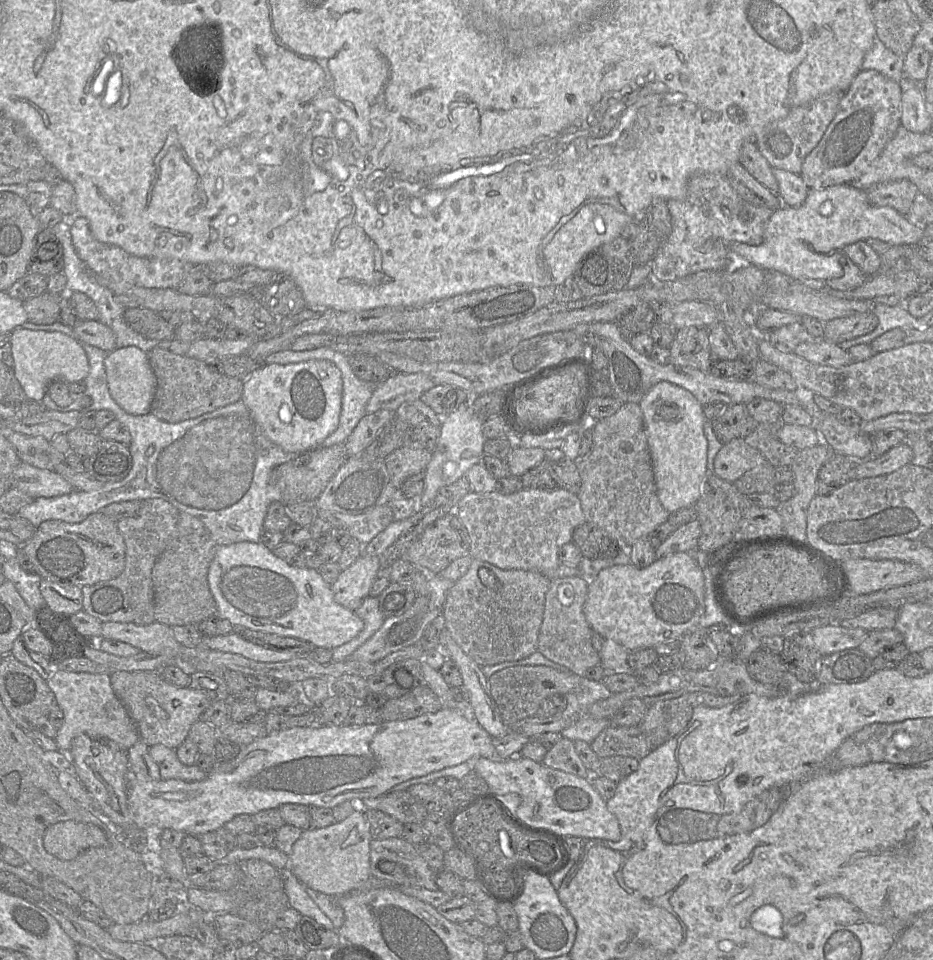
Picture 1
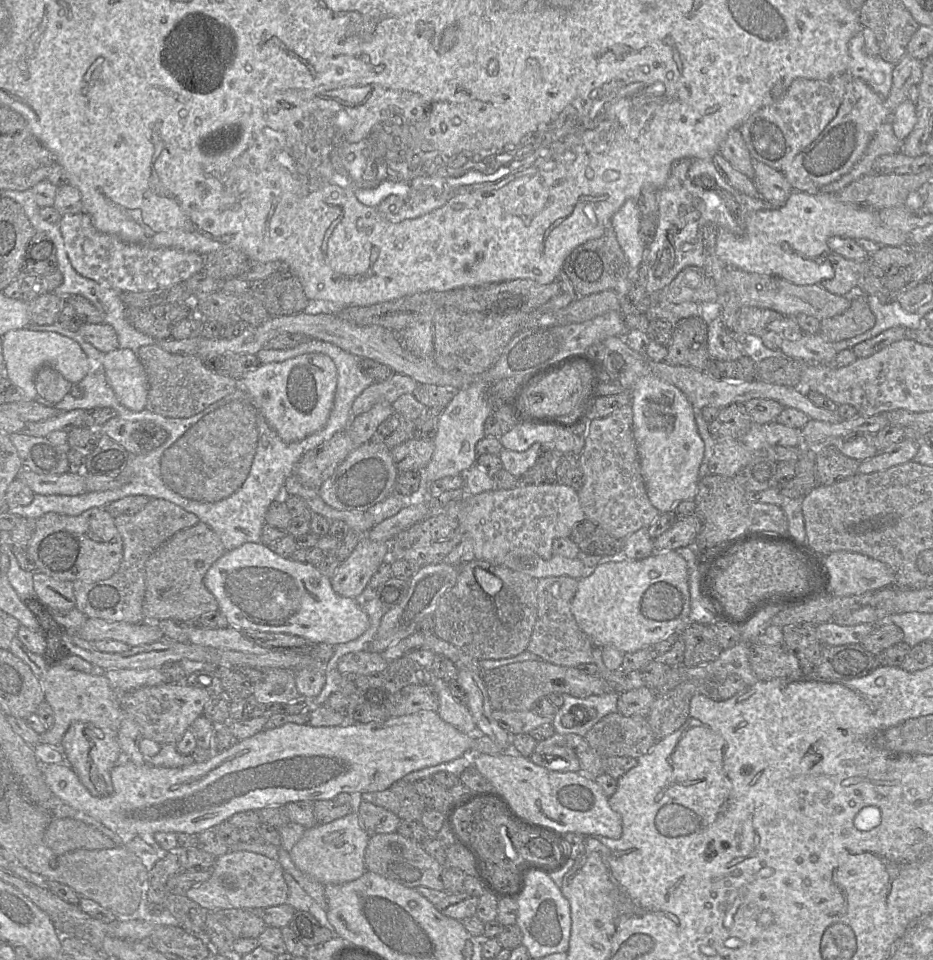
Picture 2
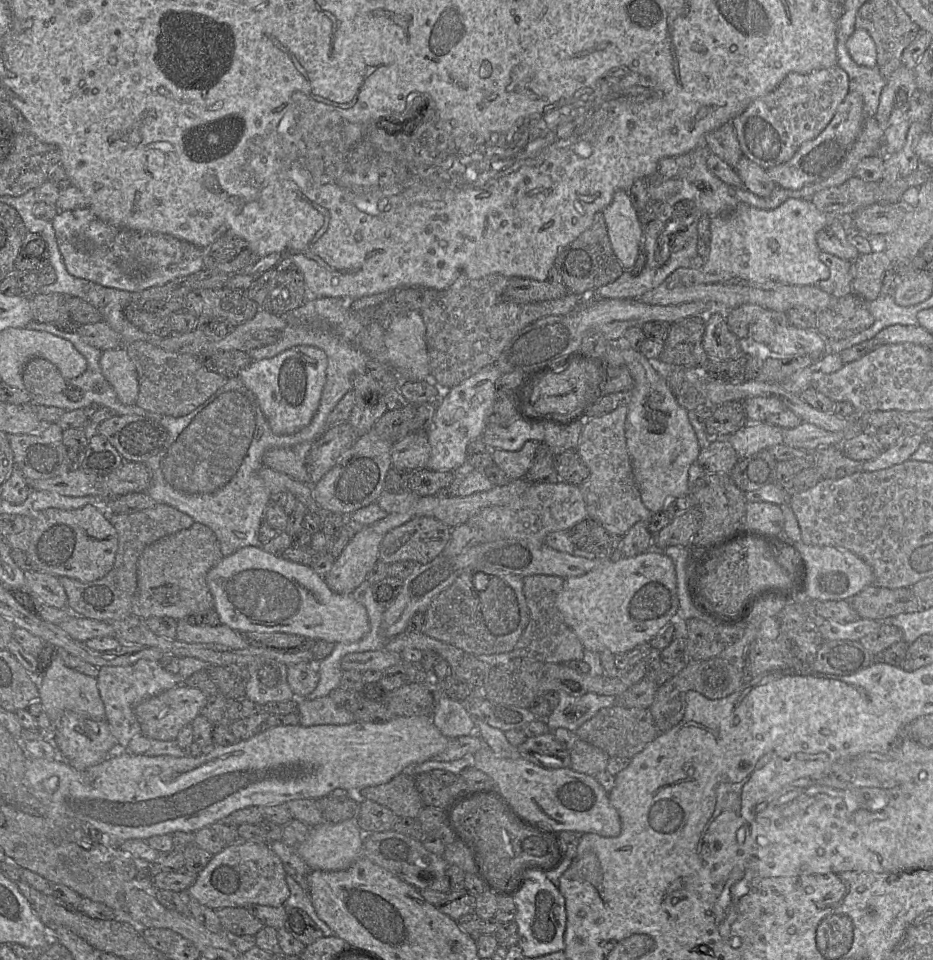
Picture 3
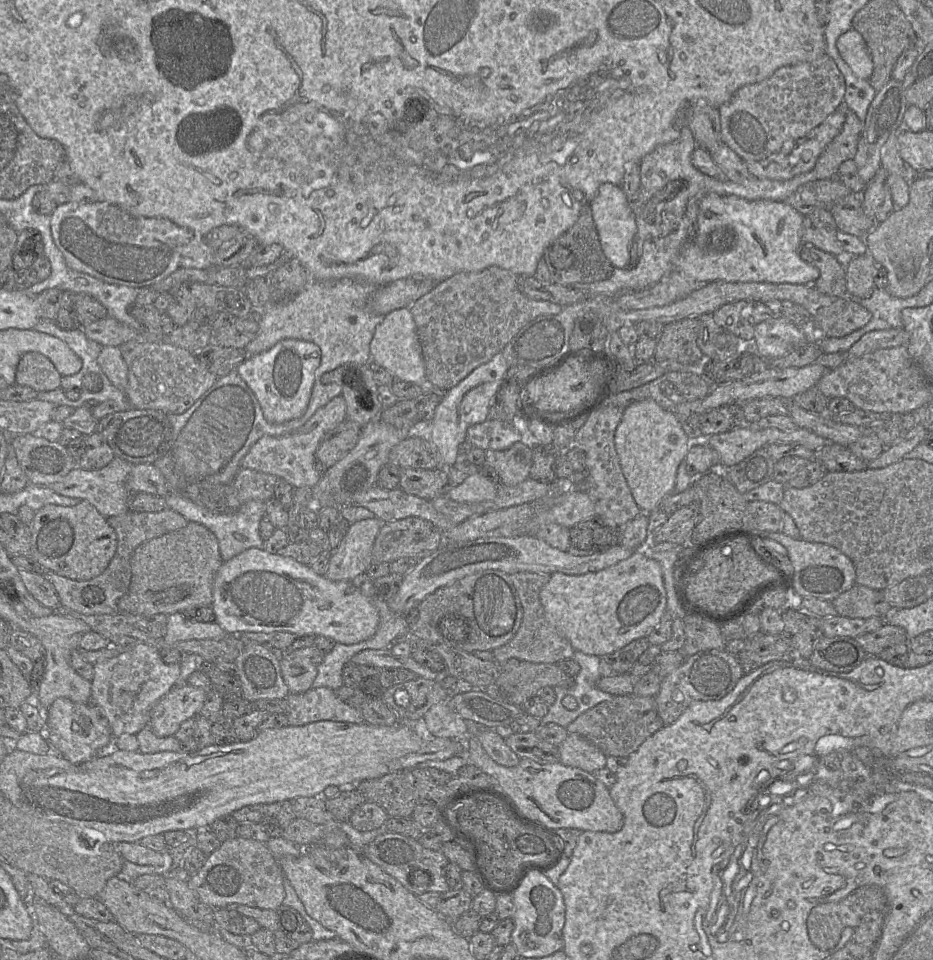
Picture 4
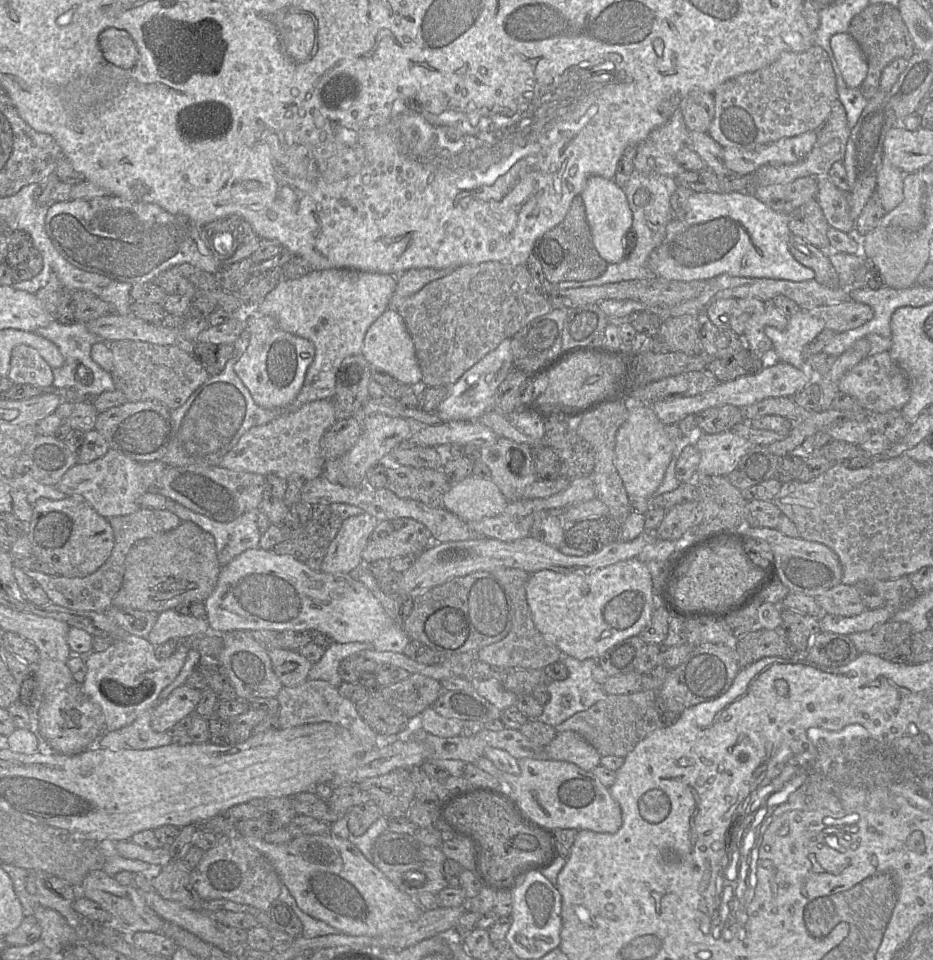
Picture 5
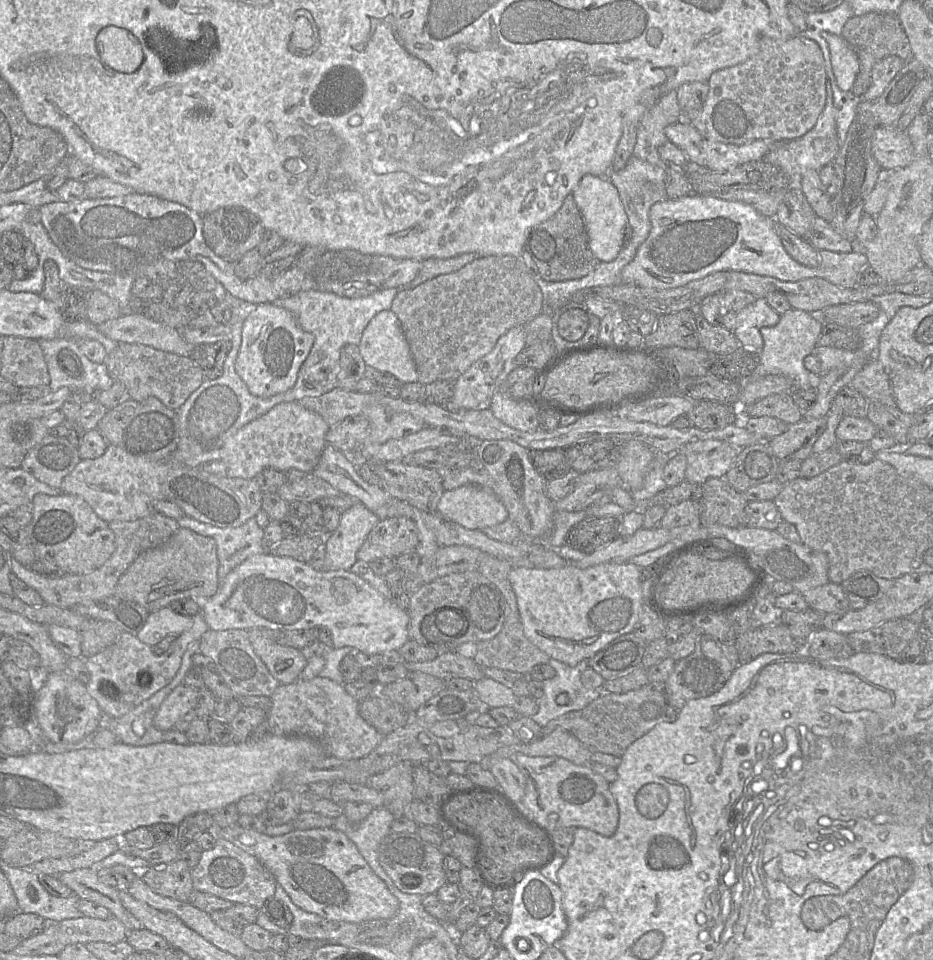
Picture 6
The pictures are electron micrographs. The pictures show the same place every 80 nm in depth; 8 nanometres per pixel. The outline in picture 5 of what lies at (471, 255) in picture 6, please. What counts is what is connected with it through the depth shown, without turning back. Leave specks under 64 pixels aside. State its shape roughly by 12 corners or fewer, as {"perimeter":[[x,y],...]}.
{"perimeter":[[414,268],[396,279],[390,309],[456,268]]}

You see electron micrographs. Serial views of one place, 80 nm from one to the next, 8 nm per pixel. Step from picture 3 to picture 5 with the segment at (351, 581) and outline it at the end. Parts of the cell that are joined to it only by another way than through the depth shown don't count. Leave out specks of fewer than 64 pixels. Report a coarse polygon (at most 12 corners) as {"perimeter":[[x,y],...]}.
{"perimeter":[[344,519],[326,544],[321,571],[349,574],[378,522]]}

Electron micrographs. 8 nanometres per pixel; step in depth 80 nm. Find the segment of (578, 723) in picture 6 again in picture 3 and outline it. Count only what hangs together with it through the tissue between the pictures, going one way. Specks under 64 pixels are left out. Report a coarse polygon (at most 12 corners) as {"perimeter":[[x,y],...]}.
{"perimeter":[[649,708],[600,709],[575,731],[631,759],[660,733]]}

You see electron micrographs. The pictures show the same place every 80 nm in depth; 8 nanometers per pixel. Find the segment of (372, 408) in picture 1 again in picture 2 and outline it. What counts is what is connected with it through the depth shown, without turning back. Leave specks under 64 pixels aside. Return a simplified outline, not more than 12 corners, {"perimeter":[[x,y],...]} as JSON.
{"perimeter":[[394,373],[372,383],[354,400],[352,416],[378,403],[392,405],[418,385]]}

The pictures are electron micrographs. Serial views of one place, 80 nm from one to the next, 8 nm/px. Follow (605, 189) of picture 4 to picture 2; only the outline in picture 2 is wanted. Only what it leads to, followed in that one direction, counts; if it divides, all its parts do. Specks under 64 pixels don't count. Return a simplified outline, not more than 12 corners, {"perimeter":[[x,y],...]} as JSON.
{"perimeter":[[628,199],[611,226],[630,268],[645,256],[641,217]]}

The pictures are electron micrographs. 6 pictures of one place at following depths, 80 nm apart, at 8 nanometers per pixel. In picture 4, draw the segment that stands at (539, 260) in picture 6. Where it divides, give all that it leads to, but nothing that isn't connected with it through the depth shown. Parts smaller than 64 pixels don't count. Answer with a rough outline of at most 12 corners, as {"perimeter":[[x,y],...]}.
{"perimeter":[[589,205],[547,247],[552,283],[603,281],[615,269]]}

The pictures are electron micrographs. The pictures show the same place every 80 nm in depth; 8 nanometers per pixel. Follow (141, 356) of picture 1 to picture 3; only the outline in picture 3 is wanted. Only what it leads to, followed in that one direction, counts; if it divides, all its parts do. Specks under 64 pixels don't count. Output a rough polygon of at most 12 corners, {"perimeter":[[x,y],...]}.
{"perimeter":[[125,347],[102,351],[100,368],[119,400],[135,405],[138,376]]}

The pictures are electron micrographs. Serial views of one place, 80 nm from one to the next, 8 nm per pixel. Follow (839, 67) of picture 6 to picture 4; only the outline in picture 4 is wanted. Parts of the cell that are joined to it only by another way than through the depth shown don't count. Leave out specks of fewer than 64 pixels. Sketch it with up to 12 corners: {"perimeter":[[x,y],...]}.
{"perimeter":[[851,28],[836,46],[858,78],[870,78],[871,53],[863,36]]}

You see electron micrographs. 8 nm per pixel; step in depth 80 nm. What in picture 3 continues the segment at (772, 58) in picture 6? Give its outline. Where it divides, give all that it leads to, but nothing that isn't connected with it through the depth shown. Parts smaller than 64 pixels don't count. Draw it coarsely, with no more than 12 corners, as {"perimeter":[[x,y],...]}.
{"perimeter":[[839,65],[789,73],[732,119],[743,156],[787,162],[848,92]]}

